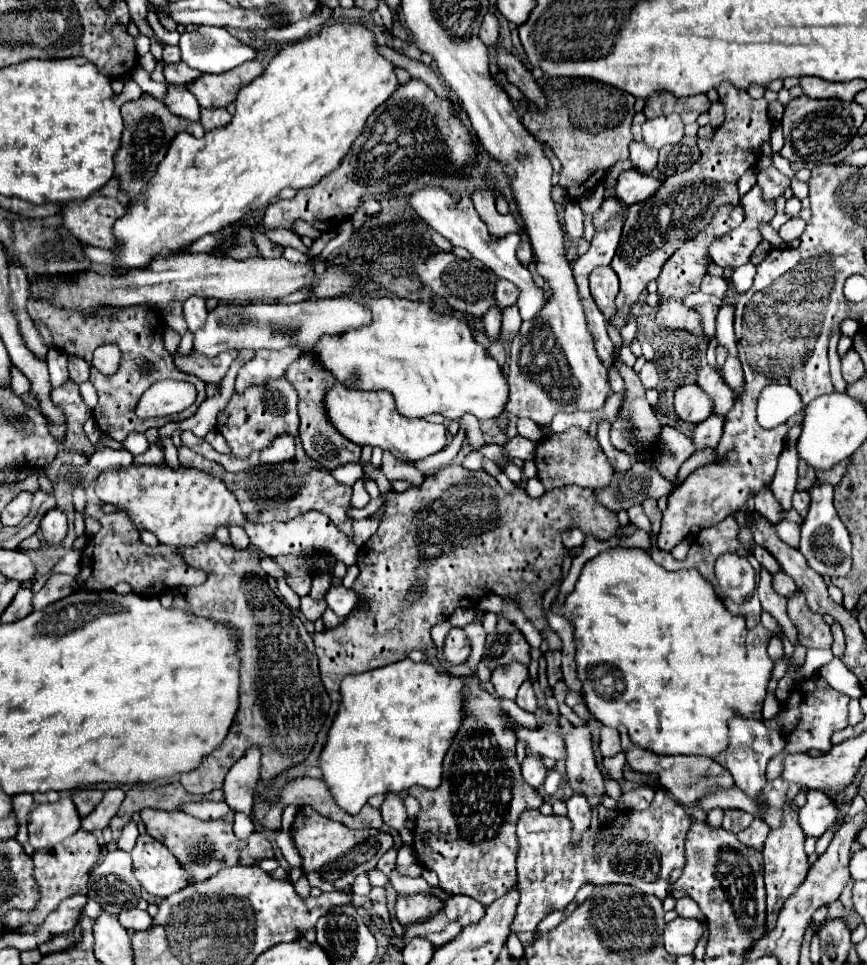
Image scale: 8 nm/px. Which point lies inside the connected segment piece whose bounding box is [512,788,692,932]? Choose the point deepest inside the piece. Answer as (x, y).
(551, 868)

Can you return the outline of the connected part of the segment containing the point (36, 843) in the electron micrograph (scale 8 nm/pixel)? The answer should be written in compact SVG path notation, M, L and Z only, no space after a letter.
M64 796L54 804L40 804L30 812L30 844L36 850L50 848L52 844L72 836L72 832L80 828L80 822L82 818L78 816L70 796Z

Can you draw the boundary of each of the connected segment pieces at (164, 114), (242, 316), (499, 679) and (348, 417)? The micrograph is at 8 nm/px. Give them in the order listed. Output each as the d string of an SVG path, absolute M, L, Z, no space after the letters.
M142 94L138 100L126 102L122 106L122 118L124 118L124 136L122 136L122 146L114 156L114 162L116 162L116 176L120 178L122 190L132 198L136 198L140 190L148 184L156 164L166 156L172 138L178 132L188 132L196 138L204 134L204 128L200 122L192 124L182 116L172 116L172 112L168 112L168 108L160 104L160 100L148 94Z
M314 298L314 300L304 300L298 304L220 304L216 310L212 310L208 314L208 322L206 326L196 332L194 336L194 350L200 352L206 358L214 358L230 348L252 348L252 350L260 350L260 348L272 348L272 350L282 350L286 346L312 346L322 334L340 334L346 328L358 328L362 324L370 322L370 310L366 306L362 306L358 300L354 298Z
M508 664L508 666L498 666L492 672L490 682L494 684L494 690L500 698L506 700L514 700L516 692L520 688L520 684L528 680L528 668L524 668L522 664Z
M334 384L324 396L324 412L328 422L348 440L358 446L378 446L386 452L392 452L398 460L418 462L430 454L440 452L446 446L446 426L432 424L424 418L406 418L400 416L390 392L366 392L344 388Z

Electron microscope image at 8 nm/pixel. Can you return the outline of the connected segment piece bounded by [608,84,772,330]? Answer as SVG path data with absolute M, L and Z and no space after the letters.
M722 84L718 88L720 102L726 110L726 120L720 128L716 128L710 140L698 138L698 148L702 156L688 170L672 174L662 180L656 196L628 206L628 214L622 226L620 246L612 260L612 270L620 278L620 292L616 298L616 314L608 318L608 324L620 330L628 318L630 308L638 302L638 296L646 290L650 280L656 280L660 268L680 248L676 238L694 236L694 228L702 230L710 224L714 212L722 204L738 204L738 180L740 176L754 168L762 156L762 144L770 142L772 122L768 118L768 102L766 98L754 100L748 92L742 92L730 84Z

